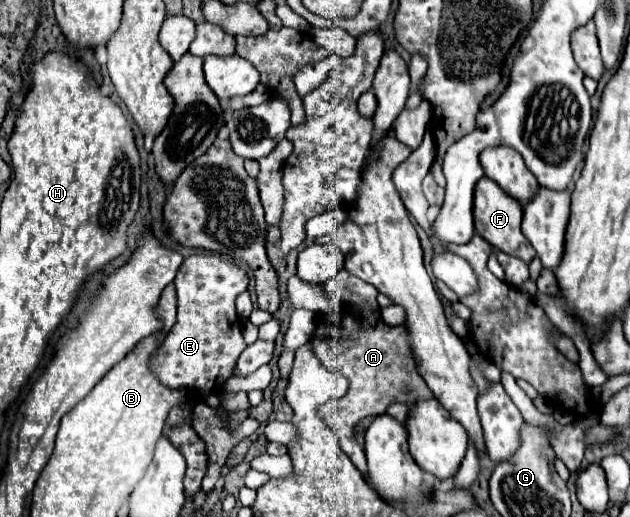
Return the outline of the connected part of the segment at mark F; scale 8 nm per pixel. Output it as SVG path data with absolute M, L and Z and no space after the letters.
M482 177L478 181L476 193L474 193L474 225L476 225L476 231L490 245L494 245L498 251L530 263L536 257L536 251L532 249L532 245L528 245L528 239L522 235L520 221L522 221L522 205L516 199L512 199L510 195L506 195L496 183L492 183L492 179Z

